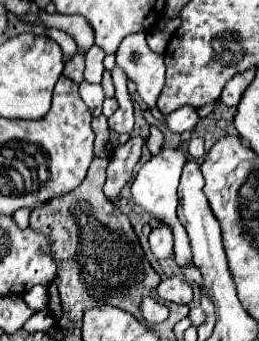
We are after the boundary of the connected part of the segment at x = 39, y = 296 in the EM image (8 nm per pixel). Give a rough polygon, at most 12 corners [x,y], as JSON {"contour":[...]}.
{"contour":[[35,285],[23,299],[35,312],[47,308],[48,290]]}

